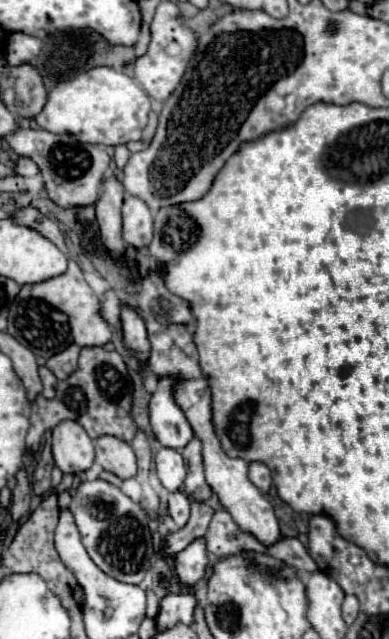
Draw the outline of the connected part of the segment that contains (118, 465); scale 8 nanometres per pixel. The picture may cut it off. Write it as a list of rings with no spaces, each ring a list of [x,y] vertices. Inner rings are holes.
[[[104,435],[96,439],[96,461],[120,479],[136,477],[136,455],[130,443]]]

